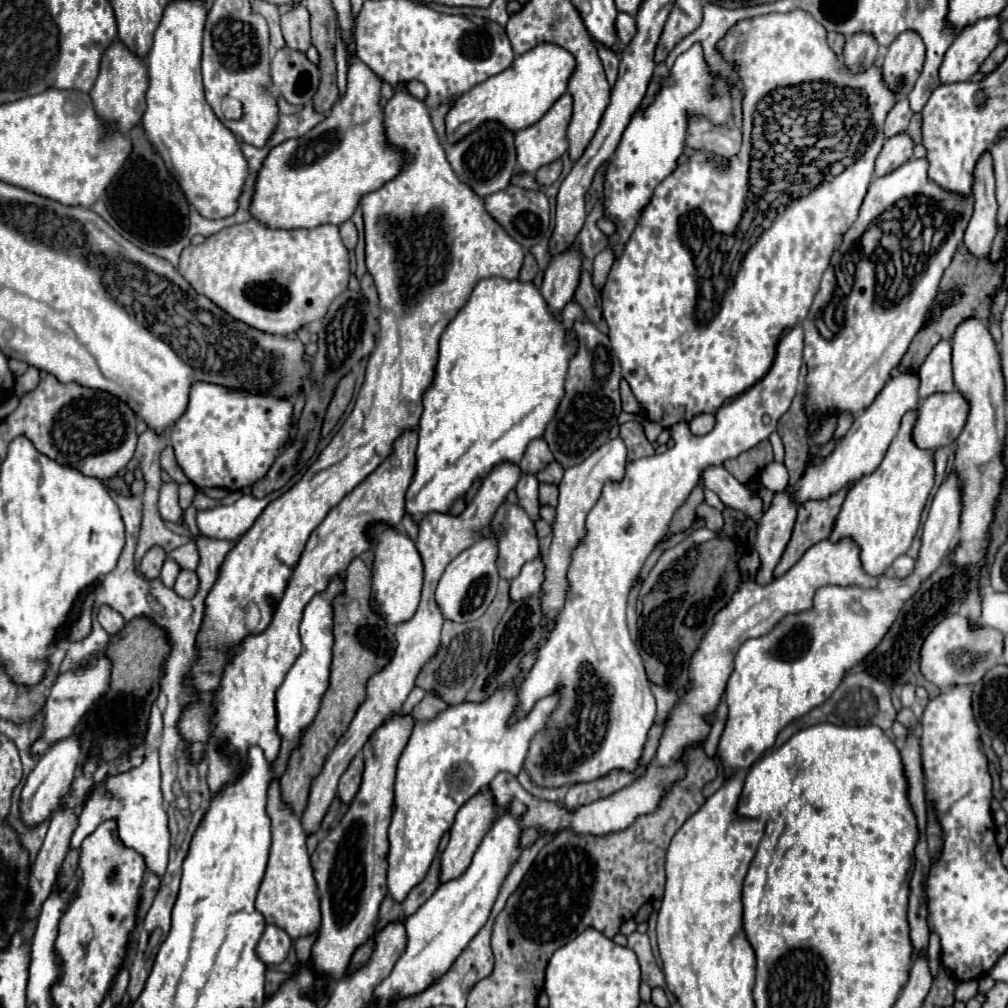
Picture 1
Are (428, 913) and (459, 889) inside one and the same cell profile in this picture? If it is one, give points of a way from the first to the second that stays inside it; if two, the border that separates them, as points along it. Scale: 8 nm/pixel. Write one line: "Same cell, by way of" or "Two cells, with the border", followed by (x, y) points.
Same cell, by way of (439, 907)

